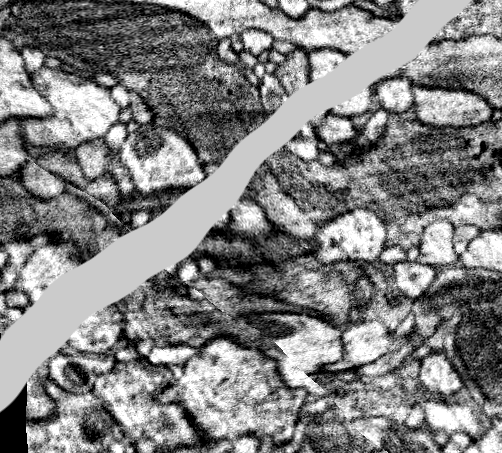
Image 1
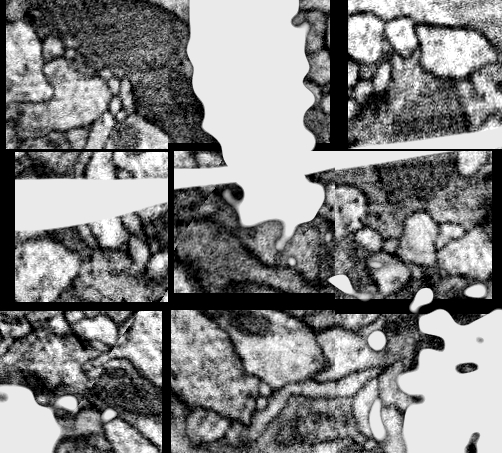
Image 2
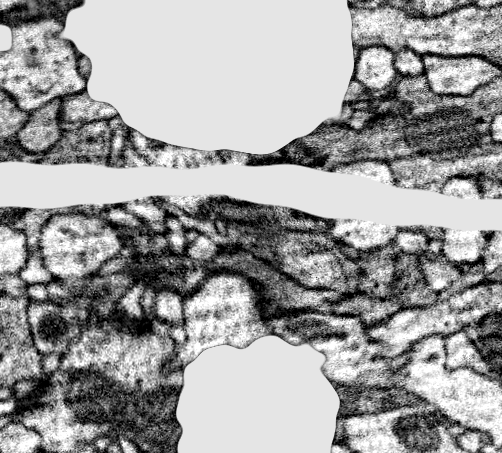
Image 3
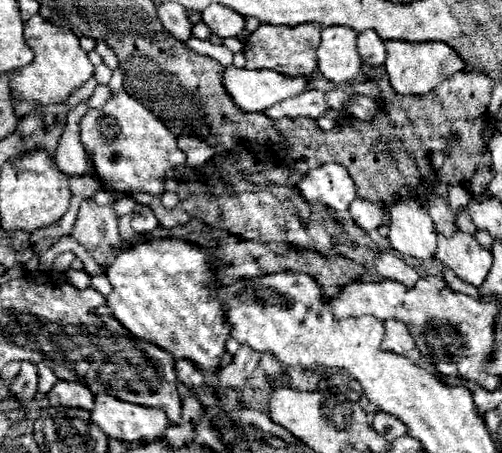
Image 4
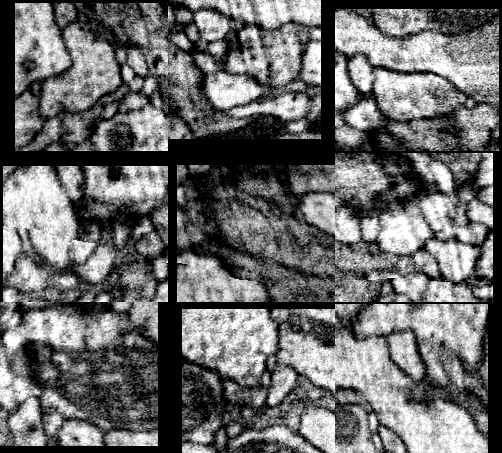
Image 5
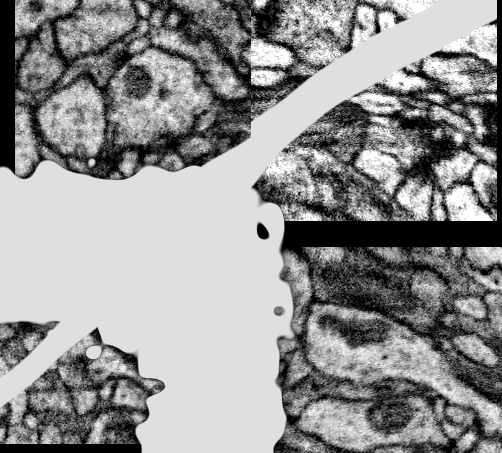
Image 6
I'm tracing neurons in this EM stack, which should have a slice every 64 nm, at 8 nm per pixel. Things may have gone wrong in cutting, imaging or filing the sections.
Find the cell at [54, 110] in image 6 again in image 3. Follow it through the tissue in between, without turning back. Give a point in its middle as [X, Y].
[75, 243]

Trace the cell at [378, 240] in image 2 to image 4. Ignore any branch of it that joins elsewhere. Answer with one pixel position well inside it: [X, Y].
[366, 214]

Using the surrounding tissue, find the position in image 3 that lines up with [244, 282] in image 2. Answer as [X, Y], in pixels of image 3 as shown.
[284, 303]

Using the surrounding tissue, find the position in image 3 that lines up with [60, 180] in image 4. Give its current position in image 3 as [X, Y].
[110, 219]

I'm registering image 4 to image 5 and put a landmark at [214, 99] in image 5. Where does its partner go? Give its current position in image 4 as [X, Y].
[231, 100]

